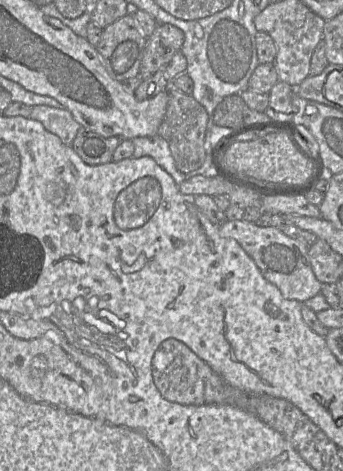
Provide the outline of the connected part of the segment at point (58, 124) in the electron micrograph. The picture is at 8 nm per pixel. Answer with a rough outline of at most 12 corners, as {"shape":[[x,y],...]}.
{"shape":[[32,106],[30,119],[72,147],[81,125],[65,108]]}

